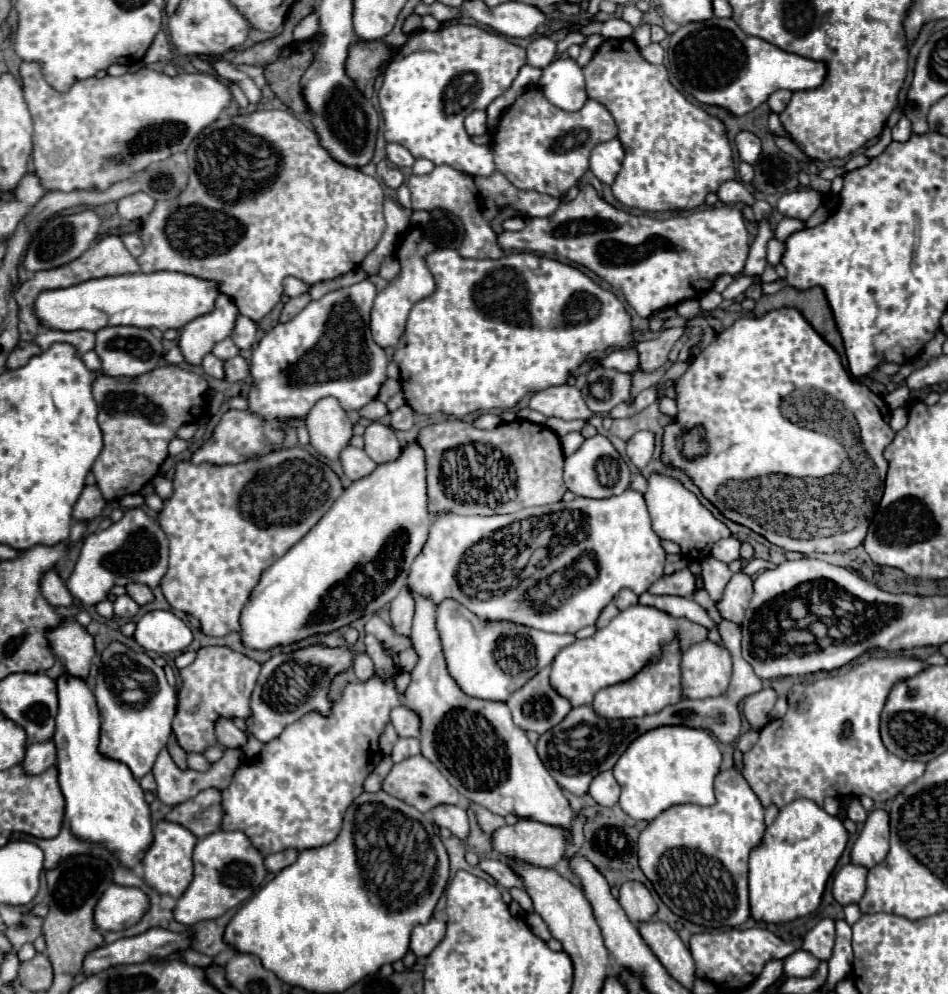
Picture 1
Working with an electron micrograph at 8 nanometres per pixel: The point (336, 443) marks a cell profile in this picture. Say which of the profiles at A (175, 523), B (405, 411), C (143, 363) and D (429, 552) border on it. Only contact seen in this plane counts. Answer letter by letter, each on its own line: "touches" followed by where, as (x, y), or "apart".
A: touches (322, 458)
B: apart
C: apart
D: apart

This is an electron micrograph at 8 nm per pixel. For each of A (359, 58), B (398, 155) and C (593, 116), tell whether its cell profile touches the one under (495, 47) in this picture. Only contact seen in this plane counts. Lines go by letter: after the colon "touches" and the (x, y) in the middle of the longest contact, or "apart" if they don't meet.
A: touches (389, 58)
B: touches (403, 147)
C: touches (493, 157)

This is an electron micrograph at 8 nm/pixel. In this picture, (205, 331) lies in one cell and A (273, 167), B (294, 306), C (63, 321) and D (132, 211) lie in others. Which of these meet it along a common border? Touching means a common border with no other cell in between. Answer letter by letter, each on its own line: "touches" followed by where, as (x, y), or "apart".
A: touches (233, 301)
B: apart
C: touches (204, 313)
D: apart

